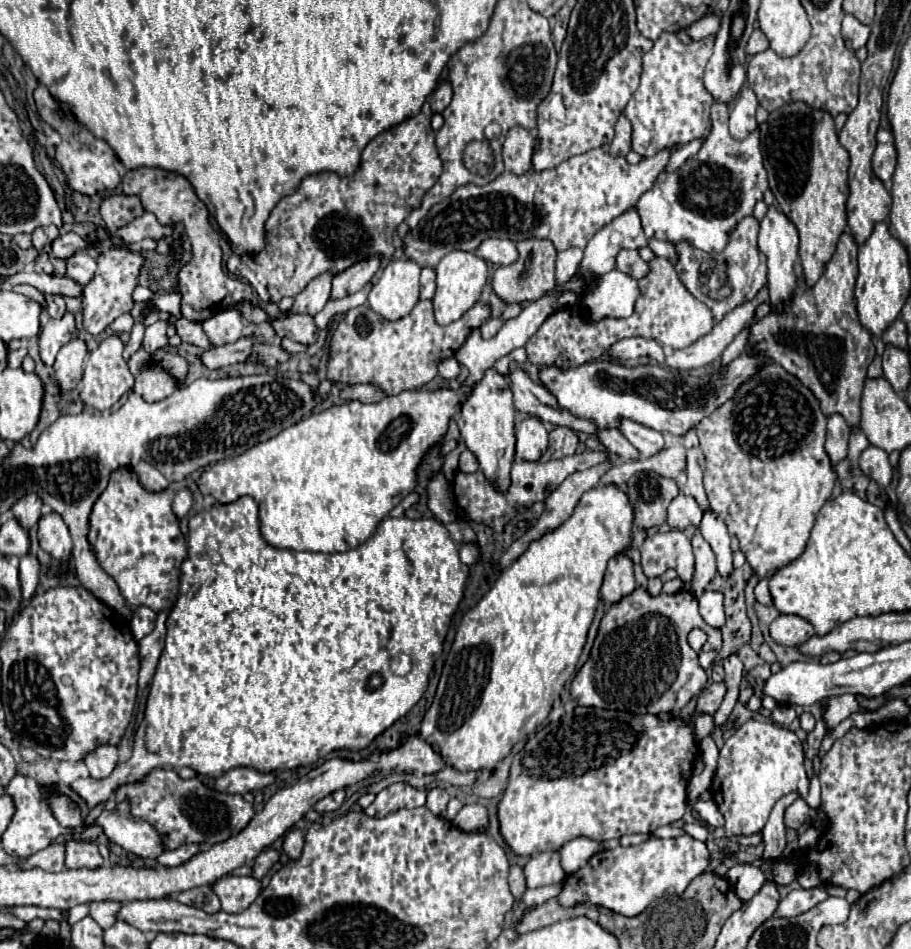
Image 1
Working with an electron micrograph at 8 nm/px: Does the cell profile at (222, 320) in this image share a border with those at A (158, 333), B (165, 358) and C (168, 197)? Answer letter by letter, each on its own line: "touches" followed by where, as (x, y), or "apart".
A: apart
B: apart
C: touches (217, 312)

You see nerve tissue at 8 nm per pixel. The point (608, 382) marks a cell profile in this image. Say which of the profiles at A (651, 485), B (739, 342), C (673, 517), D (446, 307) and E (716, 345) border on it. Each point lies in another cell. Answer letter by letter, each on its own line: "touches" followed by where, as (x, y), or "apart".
A: apart
B: touches (732, 361)
C: apart
D: apart
E: touches (671, 367)

